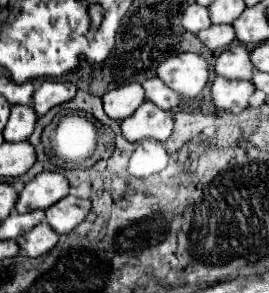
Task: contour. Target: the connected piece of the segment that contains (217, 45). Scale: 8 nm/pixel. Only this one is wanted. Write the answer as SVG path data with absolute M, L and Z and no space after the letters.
M214 24L214 26L198 32L198 38L210 50L220 50L220 48L228 48L236 40L236 32L234 32L232 24Z

